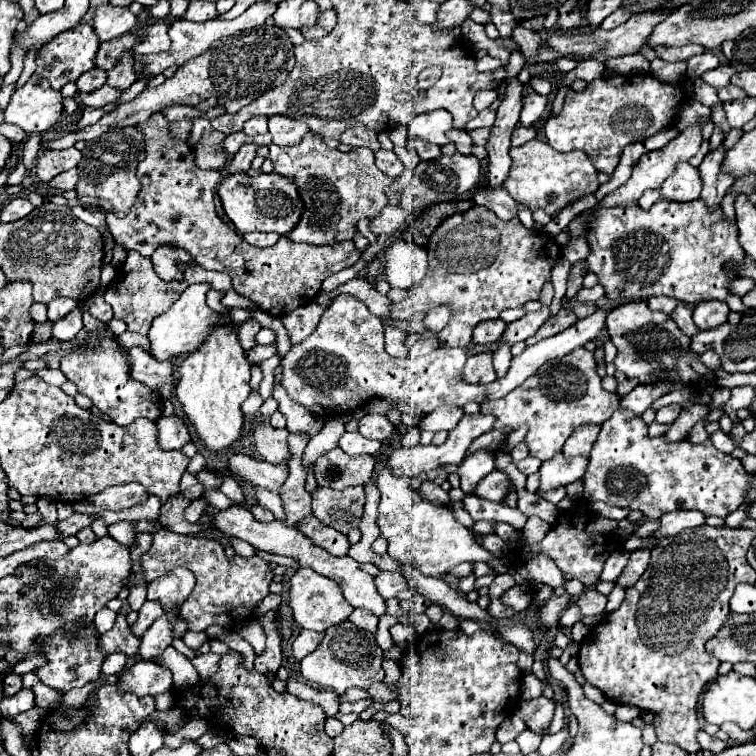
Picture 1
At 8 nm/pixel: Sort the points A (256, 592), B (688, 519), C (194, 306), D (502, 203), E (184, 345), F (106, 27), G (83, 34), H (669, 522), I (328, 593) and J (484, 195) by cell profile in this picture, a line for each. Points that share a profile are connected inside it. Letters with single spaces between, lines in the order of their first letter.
A
B H
C E
D J
F
G
I

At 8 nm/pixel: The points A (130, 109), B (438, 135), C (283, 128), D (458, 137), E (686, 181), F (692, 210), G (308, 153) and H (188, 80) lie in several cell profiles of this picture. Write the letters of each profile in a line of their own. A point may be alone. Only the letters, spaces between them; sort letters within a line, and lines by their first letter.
A H
B
C
D
E
F
G

